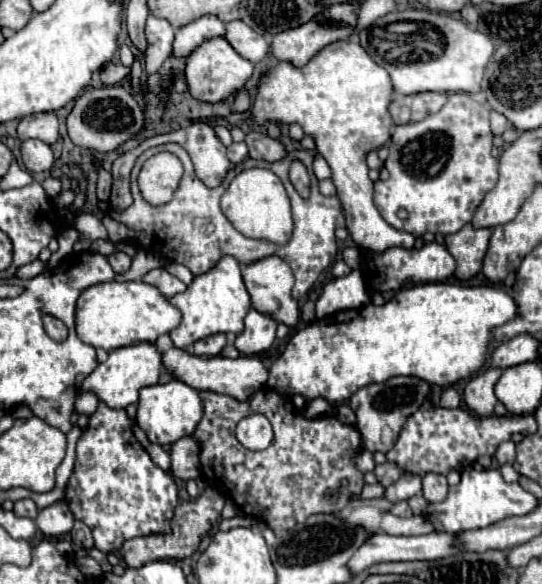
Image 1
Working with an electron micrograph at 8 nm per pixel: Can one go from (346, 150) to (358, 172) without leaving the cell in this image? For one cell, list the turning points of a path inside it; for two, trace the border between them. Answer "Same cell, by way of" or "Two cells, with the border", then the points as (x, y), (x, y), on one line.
Same cell, by way of (356, 167)

